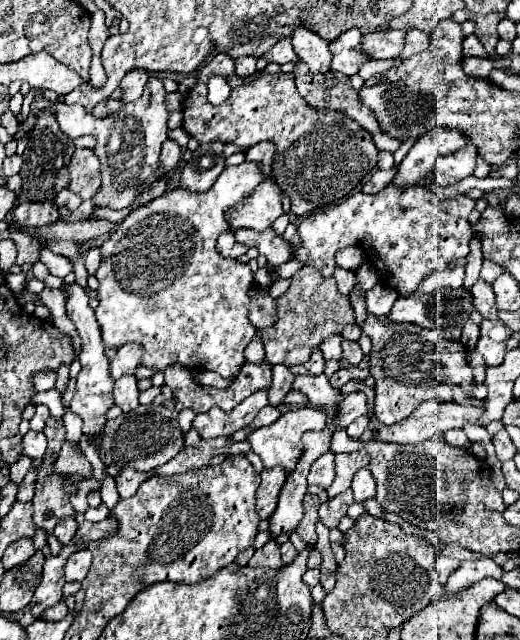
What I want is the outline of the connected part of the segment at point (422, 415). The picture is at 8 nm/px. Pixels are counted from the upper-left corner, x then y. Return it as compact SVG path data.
M430 400L430 402L424 402L410 418L398 422L398 424L392 424L392 426L384 426L382 422L378 422L376 418L370 420L370 426L366 428L366 432L362 434L362 440L368 442L368 440L384 440L384 442L400 442L400 444L418 444L418 442L424 442L426 438L432 438L436 434L444 434L452 428L456 430L462 430L466 424L476 424L478 418L482 414L482 408L480 406L472 406L470 402L466 402L464 406L462 404L440 404L436 400Z

